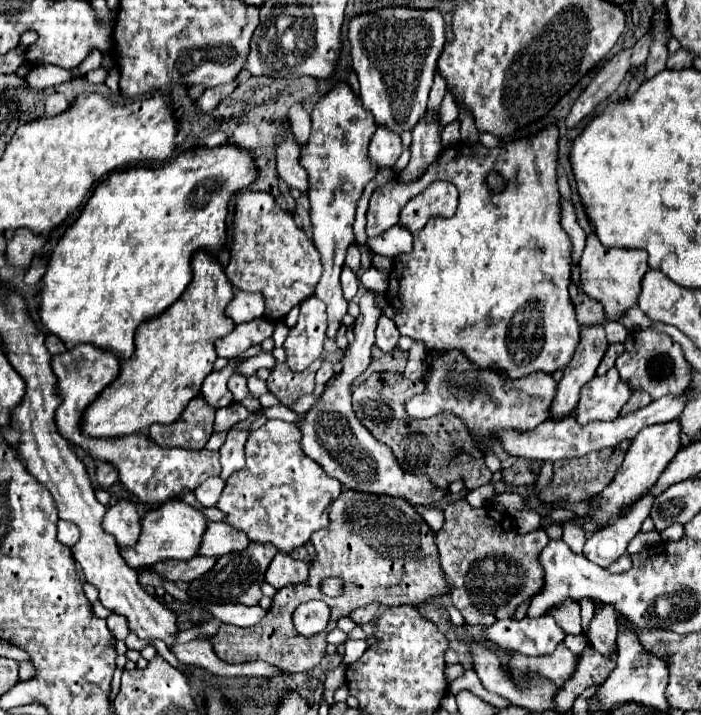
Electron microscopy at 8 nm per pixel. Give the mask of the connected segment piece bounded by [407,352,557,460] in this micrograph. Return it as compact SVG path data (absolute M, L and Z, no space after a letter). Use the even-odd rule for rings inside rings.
M445 352L445 354L439 354L439 356L433 356L433 362L431 362L431 368L429 368L429 374L425 376L425 386L427 390L423 394L417 394L413 396L409 402L407 402L407 414L409 416L415 416L415 418L429 418L429 416L435 416L437 412L453 412L455 416L459 416L463 420L463 424L469 428L469 432L475 434L483 434L485 436L485 442L489 444L489 448L501 458L509 458L507 452L503 452L501 444L497 442L495 434L503 428L515 428L515 430L533 430L535 426L539 426L541 422L549 420L549 410L551 410L551 404L553 404L553 398L555 398L555 388L557 388L557 382L549 376L549 374L543 374L543 372L537 372L533 376L525 376L521 380L503 380L497 372L493 370L485 370L483 374L481 372L473 372L471 368L471 362L461 354L461 352Z

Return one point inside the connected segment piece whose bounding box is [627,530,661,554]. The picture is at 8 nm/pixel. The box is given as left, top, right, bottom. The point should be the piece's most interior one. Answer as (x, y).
(644, 539)

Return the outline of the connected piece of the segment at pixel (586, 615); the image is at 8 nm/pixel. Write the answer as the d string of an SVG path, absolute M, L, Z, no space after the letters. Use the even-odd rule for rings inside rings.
M590 598L581 599L579 601L579 604L581 607L581 620L582 620L583 634L585 634L589 627L589 623L594 616L594 606Z

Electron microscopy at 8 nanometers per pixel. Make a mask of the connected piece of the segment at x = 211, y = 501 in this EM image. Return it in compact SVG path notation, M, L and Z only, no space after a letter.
M213 476L211 480L205 480L193 494L195 494L199 504L215 506L215 502L219 500L219 496L223 492L223 486L225 486L225 482L219 476Z

